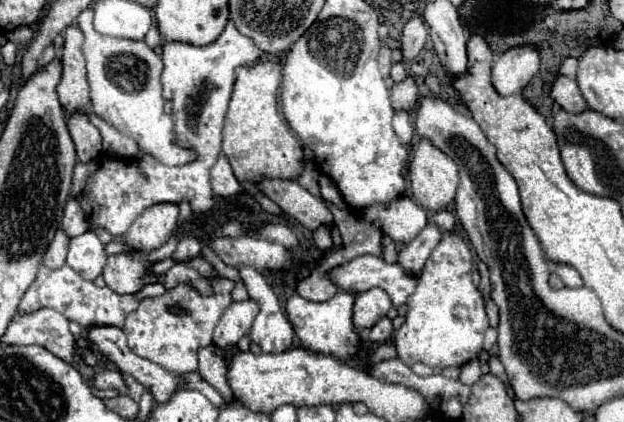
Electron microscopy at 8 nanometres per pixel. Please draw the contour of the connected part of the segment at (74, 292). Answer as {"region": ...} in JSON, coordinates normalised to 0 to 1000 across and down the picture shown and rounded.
{"region":[[[66,633],[59,647],[59,661],[40,690],[40,699],[30,718],[30,737],[50,742],[66,727],[82,727],[82,732],[91,732],[95,742],[101,742],[111,761],[123,761],[133,780],[143,770],[197,775],[200,751],[220,732],[223,713],[226,713],[223,694],[191,699],[178,680],[155,680],[146,666],[133,666],[114,633],[95,633],[95,637]]]}

